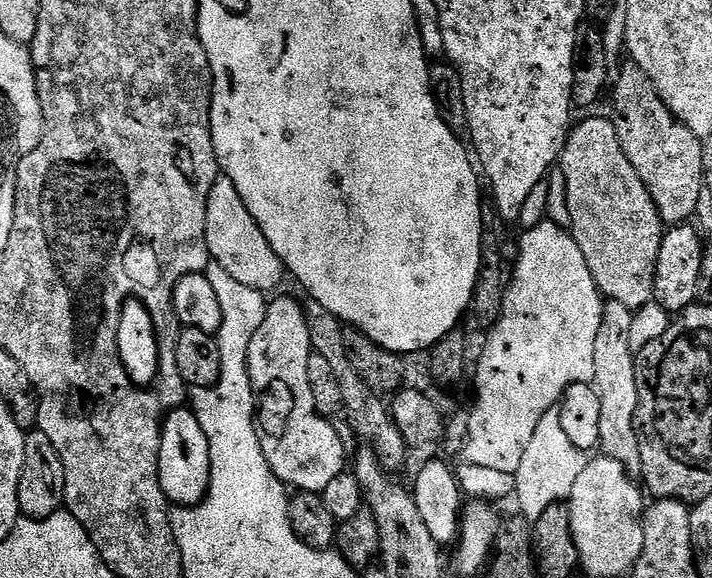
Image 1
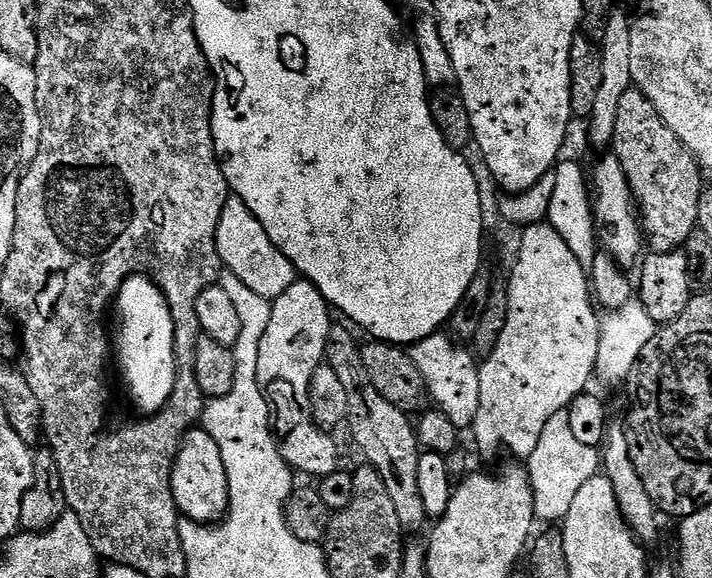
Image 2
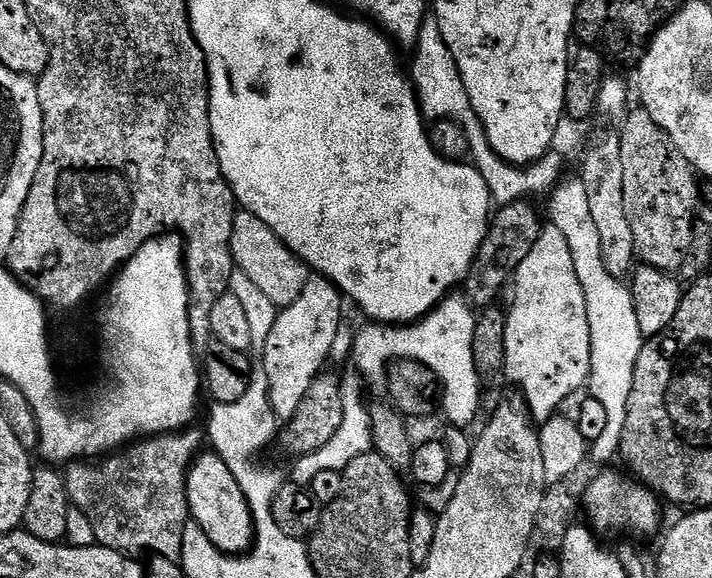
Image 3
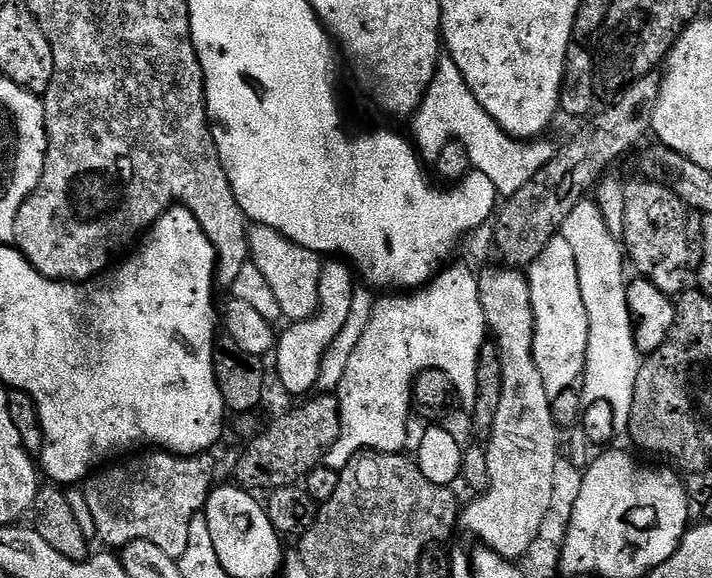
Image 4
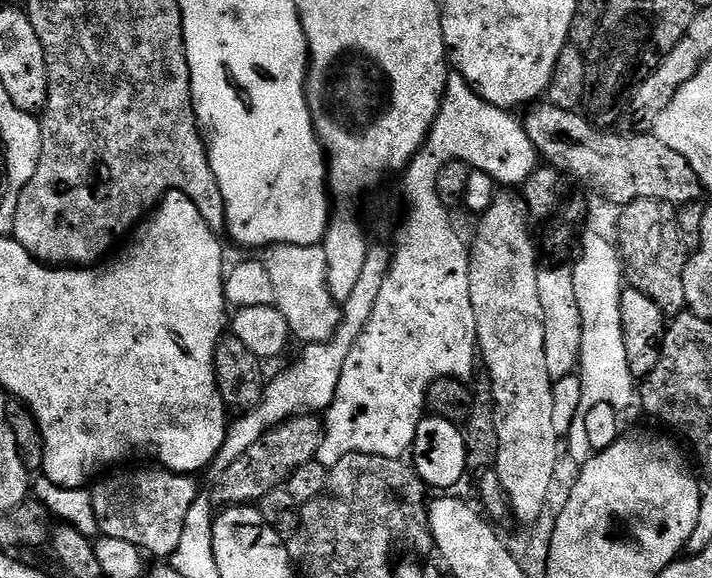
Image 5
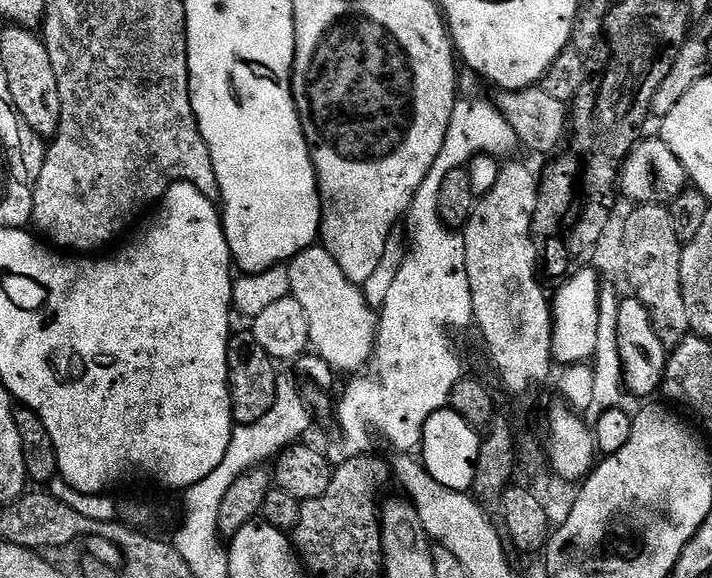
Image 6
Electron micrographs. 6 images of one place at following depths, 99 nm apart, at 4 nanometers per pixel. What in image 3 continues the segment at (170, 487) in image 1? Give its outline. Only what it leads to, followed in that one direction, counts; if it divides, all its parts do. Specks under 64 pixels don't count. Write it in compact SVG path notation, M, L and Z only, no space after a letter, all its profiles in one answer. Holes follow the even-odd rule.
M212 450L197 455L189 471L188 511L194 523L202 529L206 538L210 538L210 542L214 542L214 546L218 546L220 552L244 554L252 548L256 528L247 498L226 462Z

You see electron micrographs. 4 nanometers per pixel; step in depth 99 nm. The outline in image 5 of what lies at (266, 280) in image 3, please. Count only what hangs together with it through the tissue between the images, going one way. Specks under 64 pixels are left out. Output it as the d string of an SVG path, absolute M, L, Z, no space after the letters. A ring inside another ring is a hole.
M274 244L262 256L274 285L275 307L286 318L288 331L305 345L326 343L338 330L342 308L328 289L328 263L323 247Z

